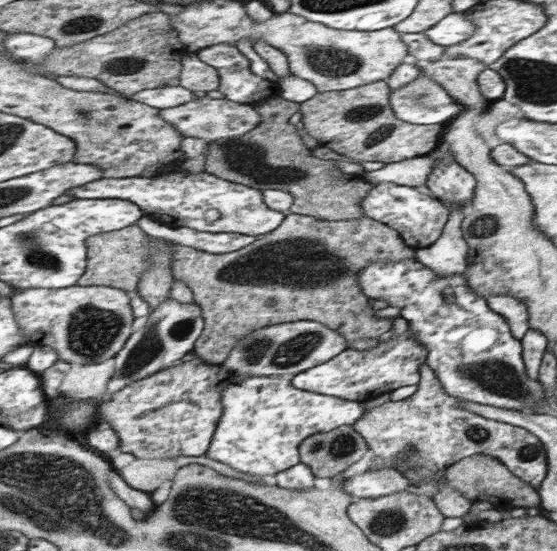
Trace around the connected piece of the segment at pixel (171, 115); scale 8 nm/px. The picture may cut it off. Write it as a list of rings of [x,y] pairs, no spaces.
[[[197,97],[193,101],[159,111],[161,119],[171,123],[177,131],[181,131],[181,135],[199,137],[199,139],[205,139],[208,144],[221,140],[241,139],[242,136],[249,134],[251,130],[255,130],[261,123],[260,112],[253,105],[237,103],[227,98]]]

